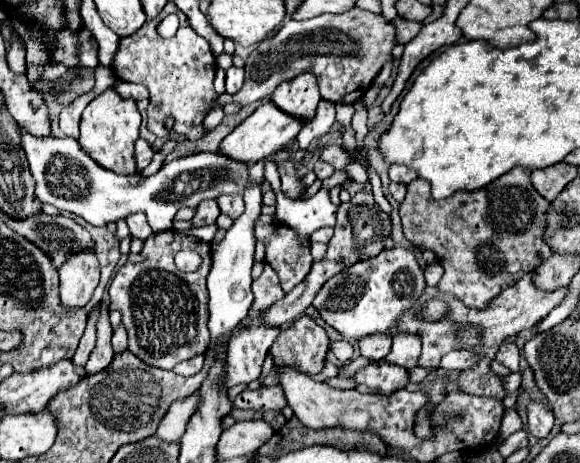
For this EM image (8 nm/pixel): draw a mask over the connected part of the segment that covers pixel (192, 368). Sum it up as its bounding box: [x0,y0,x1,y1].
[175,356,205,376]

